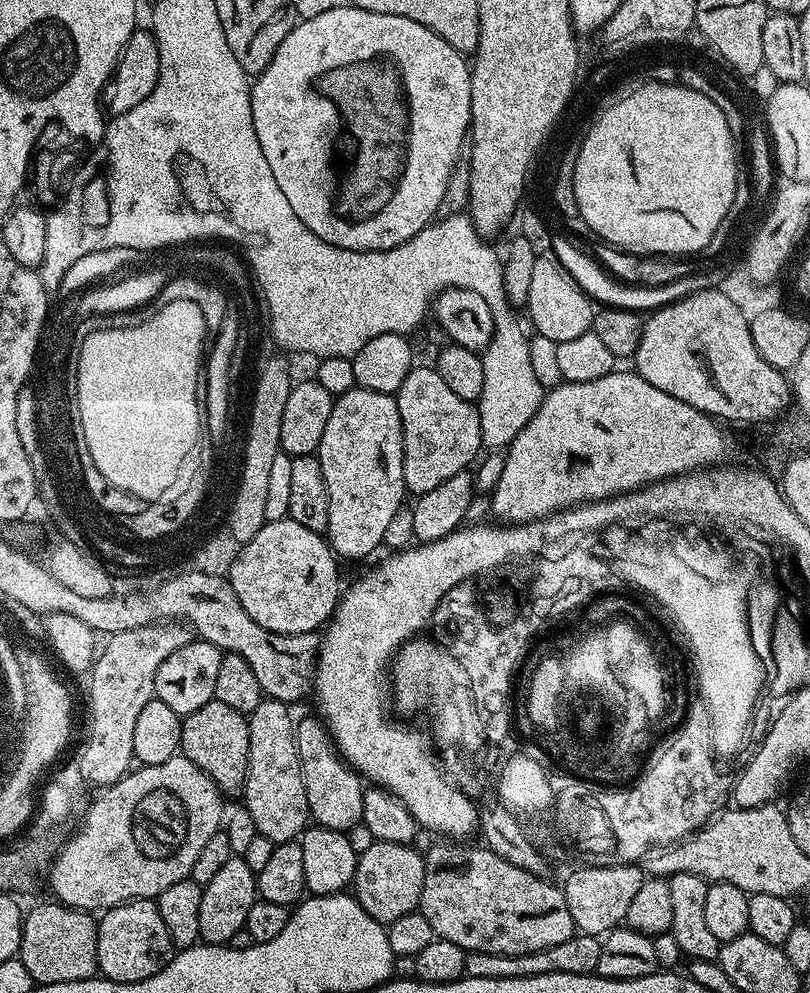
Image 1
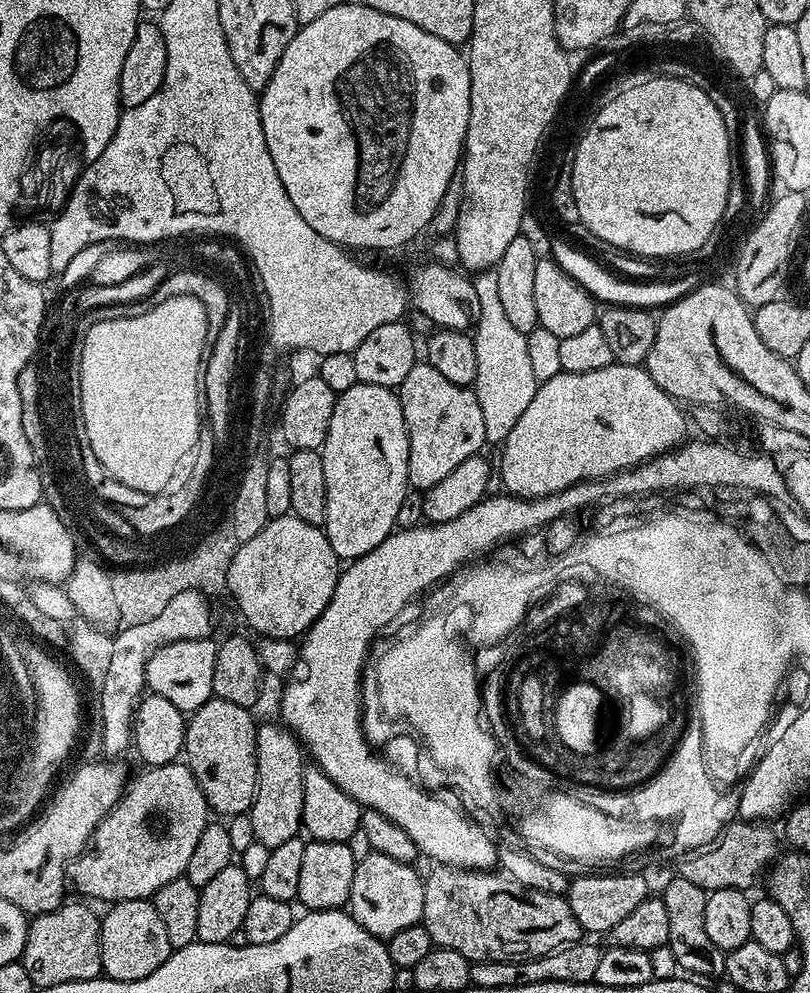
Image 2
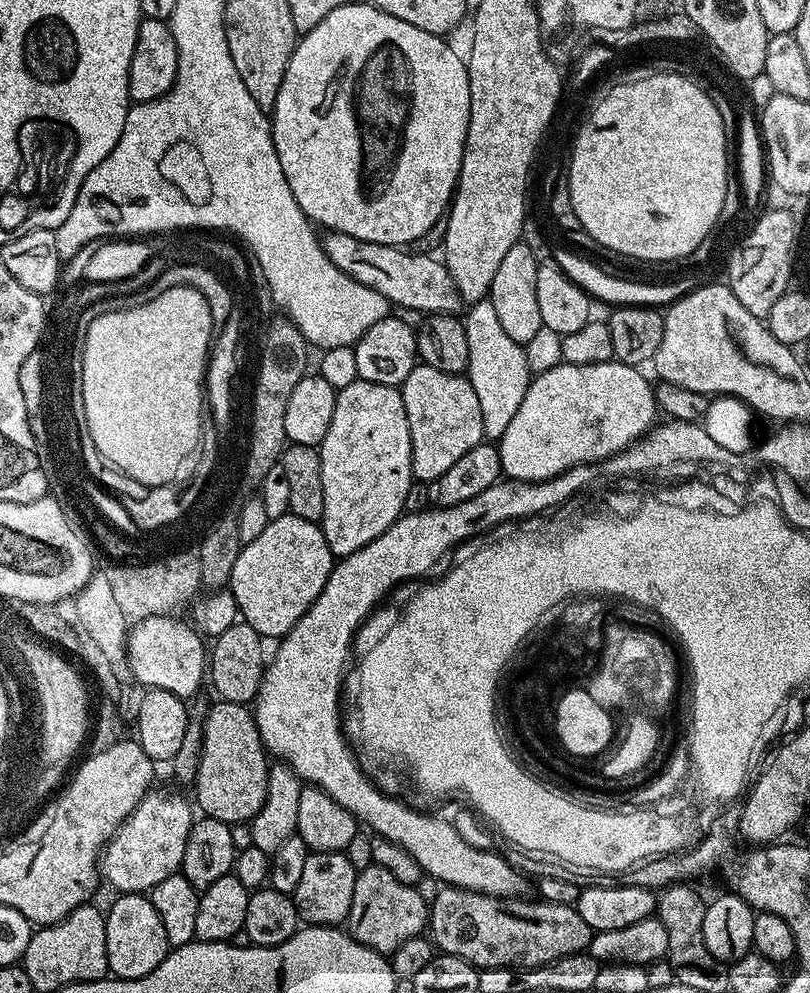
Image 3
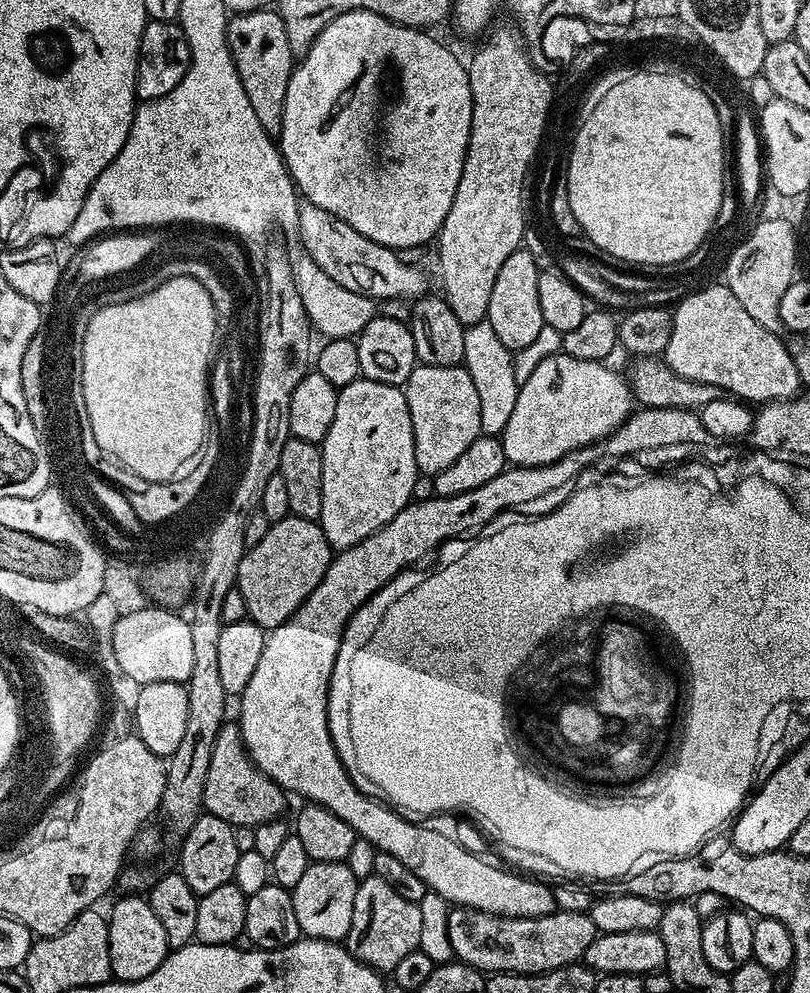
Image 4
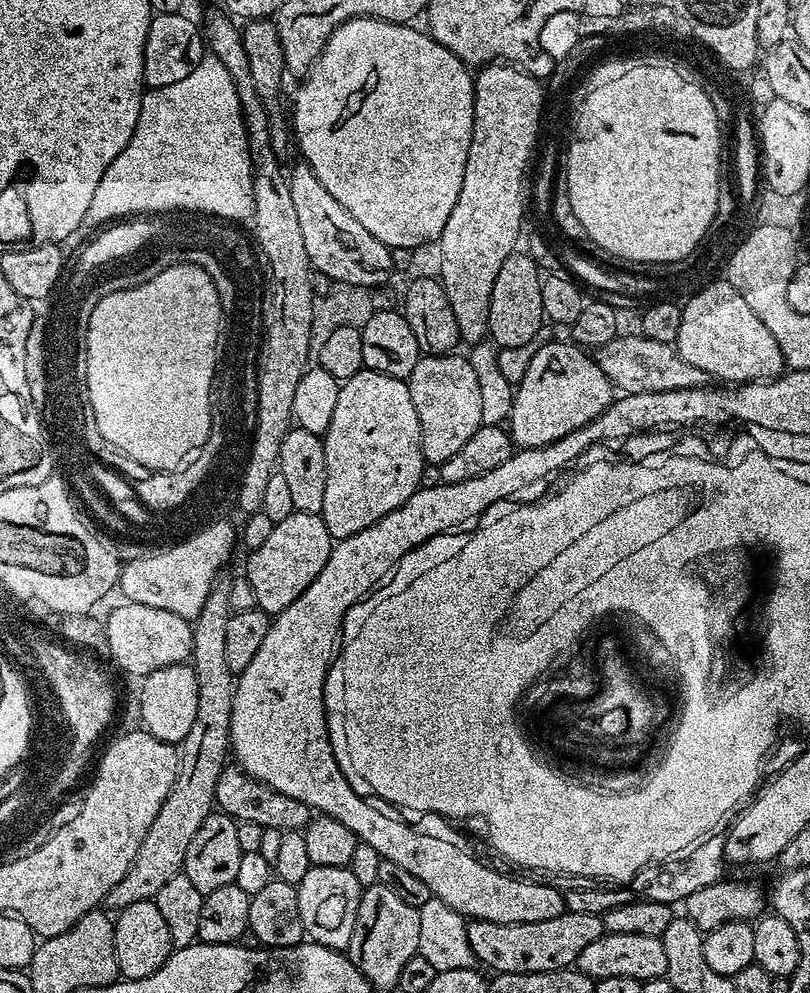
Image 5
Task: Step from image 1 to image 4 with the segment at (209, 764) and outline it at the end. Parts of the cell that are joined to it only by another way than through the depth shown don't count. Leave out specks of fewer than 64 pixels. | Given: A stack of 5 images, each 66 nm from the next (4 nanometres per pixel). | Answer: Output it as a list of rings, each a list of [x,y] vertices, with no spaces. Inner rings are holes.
[[[226,722],[214,738],[214,754],[210,754],[210,770],[206,770],[203,811],[233,828],[257,828],[260,824],[279,821],[284,815],[286,793],[244,751],[240,725]]]

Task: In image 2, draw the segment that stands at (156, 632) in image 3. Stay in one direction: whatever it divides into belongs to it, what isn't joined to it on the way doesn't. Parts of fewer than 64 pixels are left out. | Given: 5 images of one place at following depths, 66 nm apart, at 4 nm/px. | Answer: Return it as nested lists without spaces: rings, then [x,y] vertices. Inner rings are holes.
[[[179,640],[164,644],[146,662],[144,682],[153,696],[167,698],[173,706],[185,714],[196,712],[207,700],[213,699],[213,675],[217,641]]]

